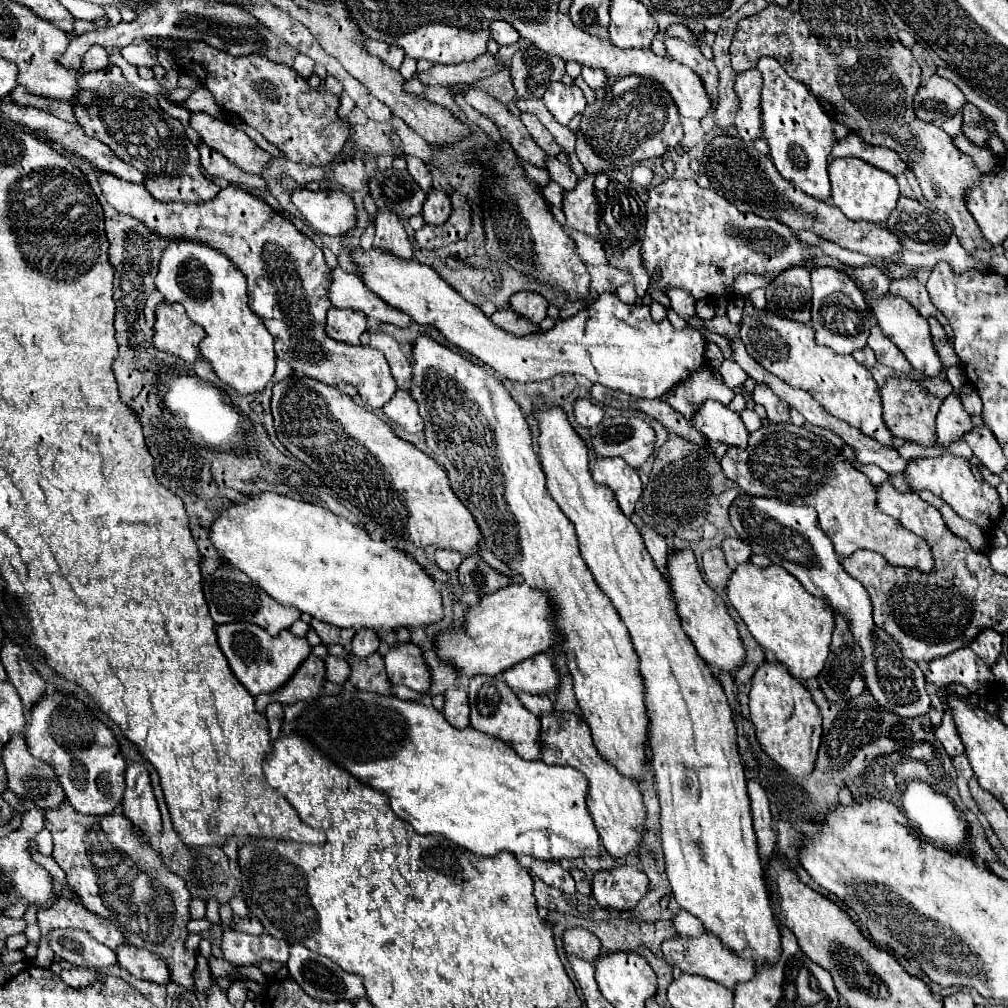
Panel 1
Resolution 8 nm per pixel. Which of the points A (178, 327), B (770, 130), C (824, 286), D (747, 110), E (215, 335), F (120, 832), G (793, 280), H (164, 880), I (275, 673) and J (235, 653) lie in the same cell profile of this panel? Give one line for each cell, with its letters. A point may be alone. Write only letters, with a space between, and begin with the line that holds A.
A
B
C
D
E
F H
G
I J

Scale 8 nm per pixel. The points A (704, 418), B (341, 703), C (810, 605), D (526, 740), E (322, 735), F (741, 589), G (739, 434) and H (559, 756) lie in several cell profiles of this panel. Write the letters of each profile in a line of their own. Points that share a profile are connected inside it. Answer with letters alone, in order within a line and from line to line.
A G
B E
C F
D
H

